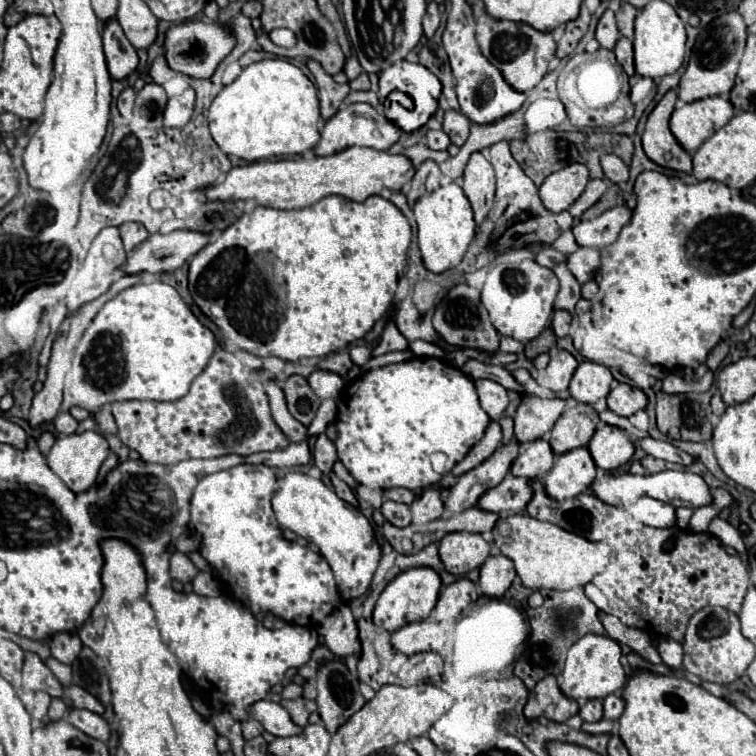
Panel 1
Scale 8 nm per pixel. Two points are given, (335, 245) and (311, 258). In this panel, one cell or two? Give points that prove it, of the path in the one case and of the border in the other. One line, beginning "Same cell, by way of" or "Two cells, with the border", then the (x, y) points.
Same cell, by way of (324, 256)

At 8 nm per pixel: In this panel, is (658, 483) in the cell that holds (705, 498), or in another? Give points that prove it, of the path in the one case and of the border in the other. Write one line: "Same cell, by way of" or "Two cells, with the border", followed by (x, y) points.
Same cell, by way of (681, 486)

